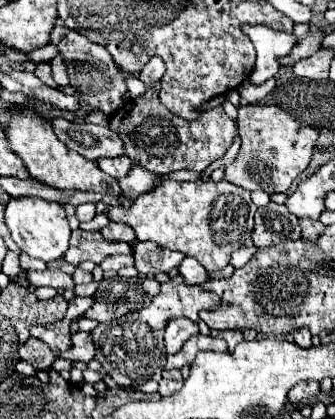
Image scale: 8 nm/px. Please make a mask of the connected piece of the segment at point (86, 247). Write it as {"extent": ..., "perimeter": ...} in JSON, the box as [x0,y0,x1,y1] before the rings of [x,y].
{"extent":[65,229,131,265],"perimeter":[[[77,229],[71,233],[69,249],[65,253],[65,261],[71,265],[79,265],[83,261],[103,261],[115,253],[131,253],[131,245],[127,243],[113,243],[105,241],[97,231],[83,231]]]}

